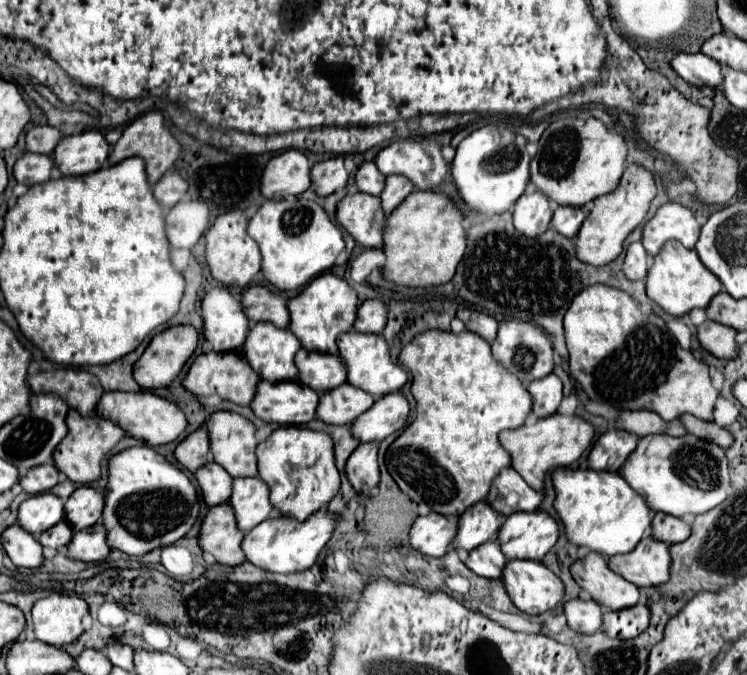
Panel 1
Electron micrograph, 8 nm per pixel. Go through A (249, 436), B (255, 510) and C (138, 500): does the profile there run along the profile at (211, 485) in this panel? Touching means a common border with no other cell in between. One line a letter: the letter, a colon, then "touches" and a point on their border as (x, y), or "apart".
A: touches (222, 467)
B: touches (231, 490)
C: touches (199, 492)

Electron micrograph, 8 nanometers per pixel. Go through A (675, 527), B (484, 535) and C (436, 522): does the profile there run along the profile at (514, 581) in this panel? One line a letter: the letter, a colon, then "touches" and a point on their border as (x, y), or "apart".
A: apart
B: apart
C: apart

